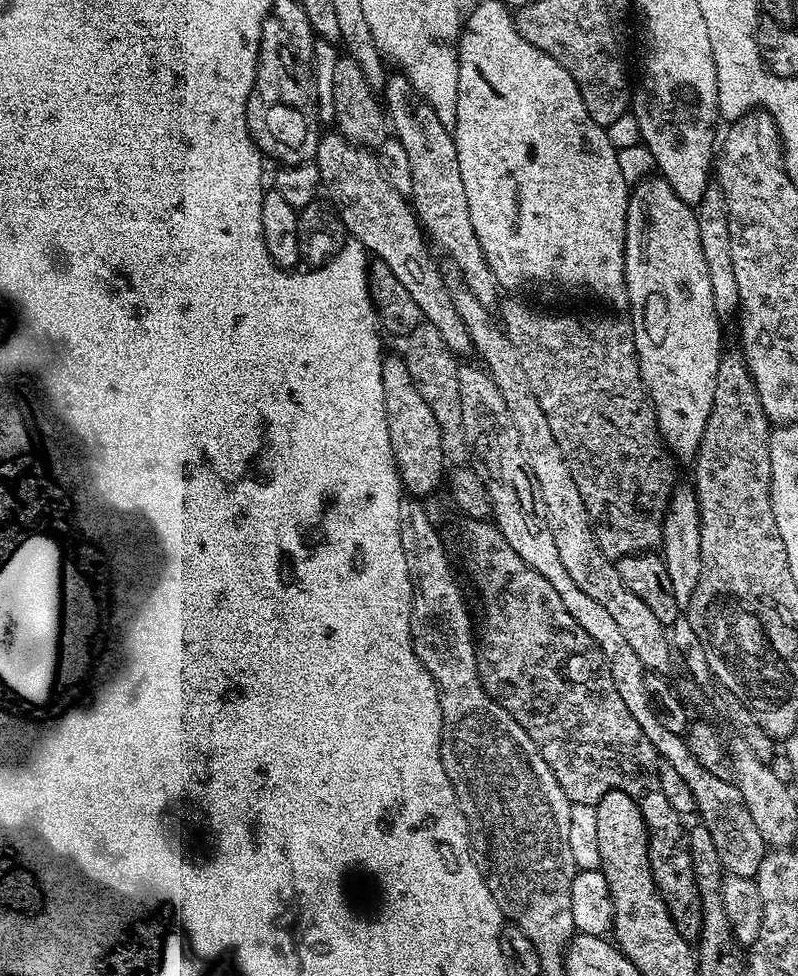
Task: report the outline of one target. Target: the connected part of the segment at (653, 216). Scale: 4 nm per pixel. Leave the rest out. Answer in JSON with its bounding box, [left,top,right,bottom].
[624,178,722,461]

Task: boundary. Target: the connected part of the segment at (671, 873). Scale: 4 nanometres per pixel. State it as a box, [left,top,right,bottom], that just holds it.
[464,518,702,945]

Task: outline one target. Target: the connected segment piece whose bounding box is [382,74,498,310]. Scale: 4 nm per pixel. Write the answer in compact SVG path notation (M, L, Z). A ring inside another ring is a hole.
M403 74L389 75L388 81L384 83L382 89L382 103L395 139L400 140L406 154L410 154L410 171L414 173L414 190L410 203L417 220L420 221L421 229L433 245L436 243L452 259L453 266L460 271L458 276L463 287L468 288L470 294L474 294L474 298L478 298L478 302L482 302L482 306L486 306L489 310L495 309L498 304L498 295L496 296L498 285L482 254L478 234L474 234L474 225L470 223L470 206L466 206L466 189L462 187L462 170L458 170L458 154L453 133L446 126L442 126L442 122L438 122L438 114L434 114L432 107L413 90L412 82Z

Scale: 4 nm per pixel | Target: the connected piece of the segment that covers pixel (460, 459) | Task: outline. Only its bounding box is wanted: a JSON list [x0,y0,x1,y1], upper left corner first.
[402,322,469,465]

